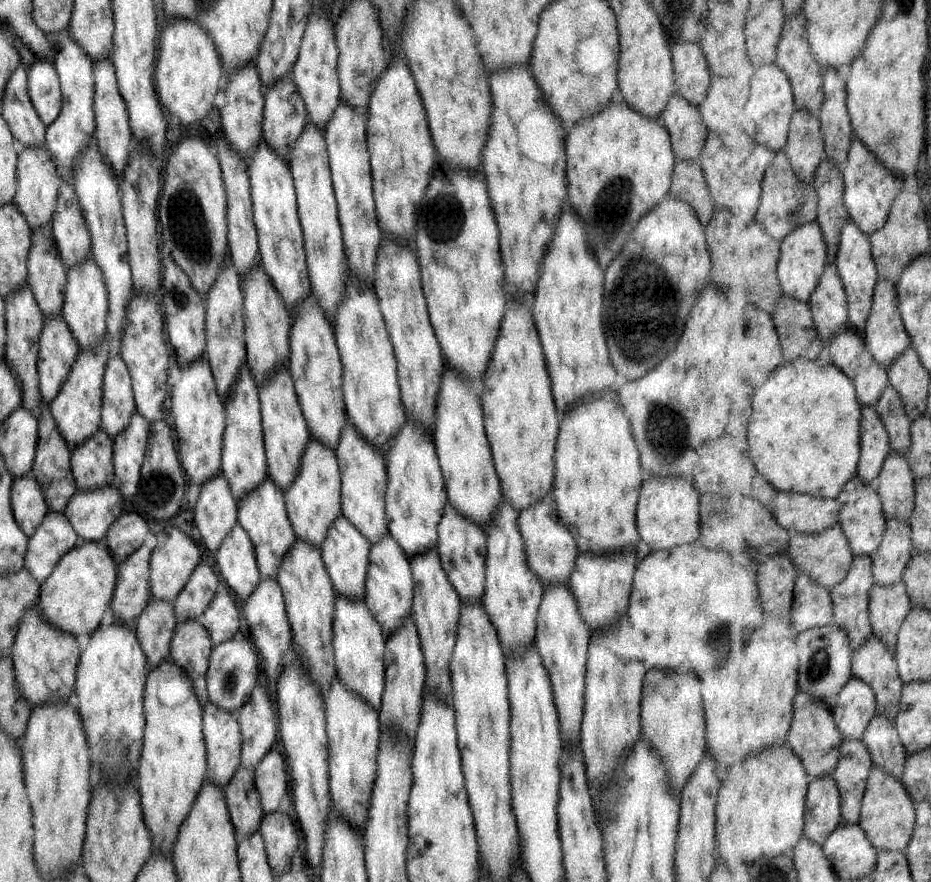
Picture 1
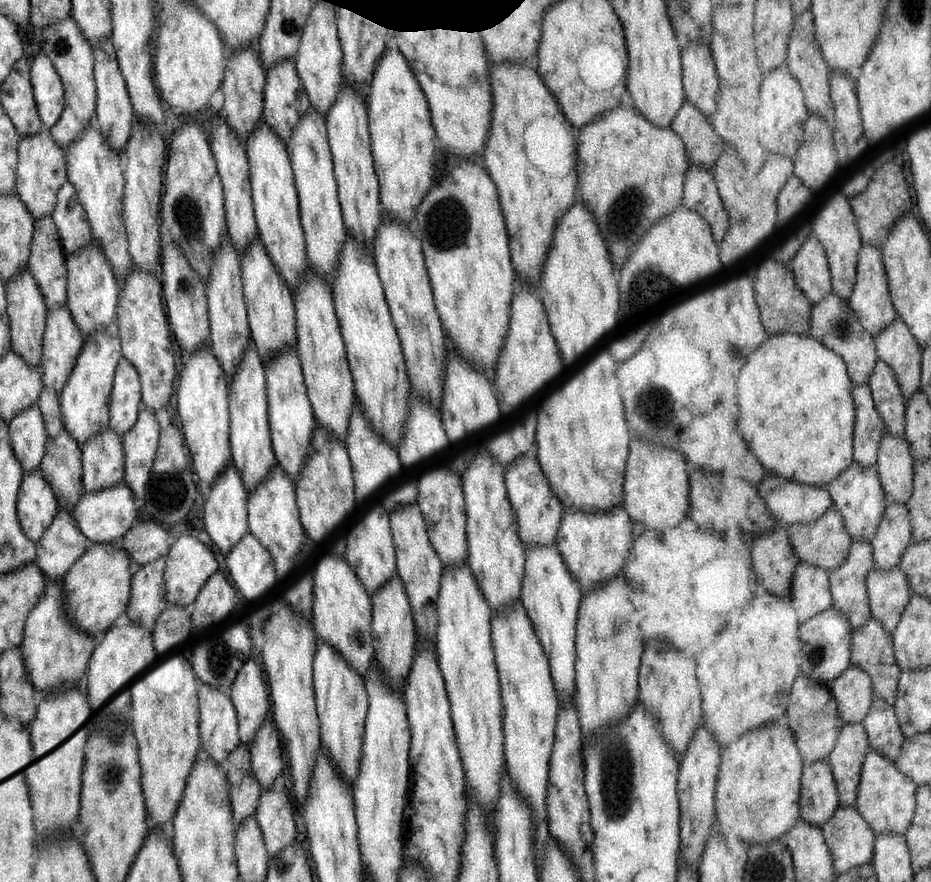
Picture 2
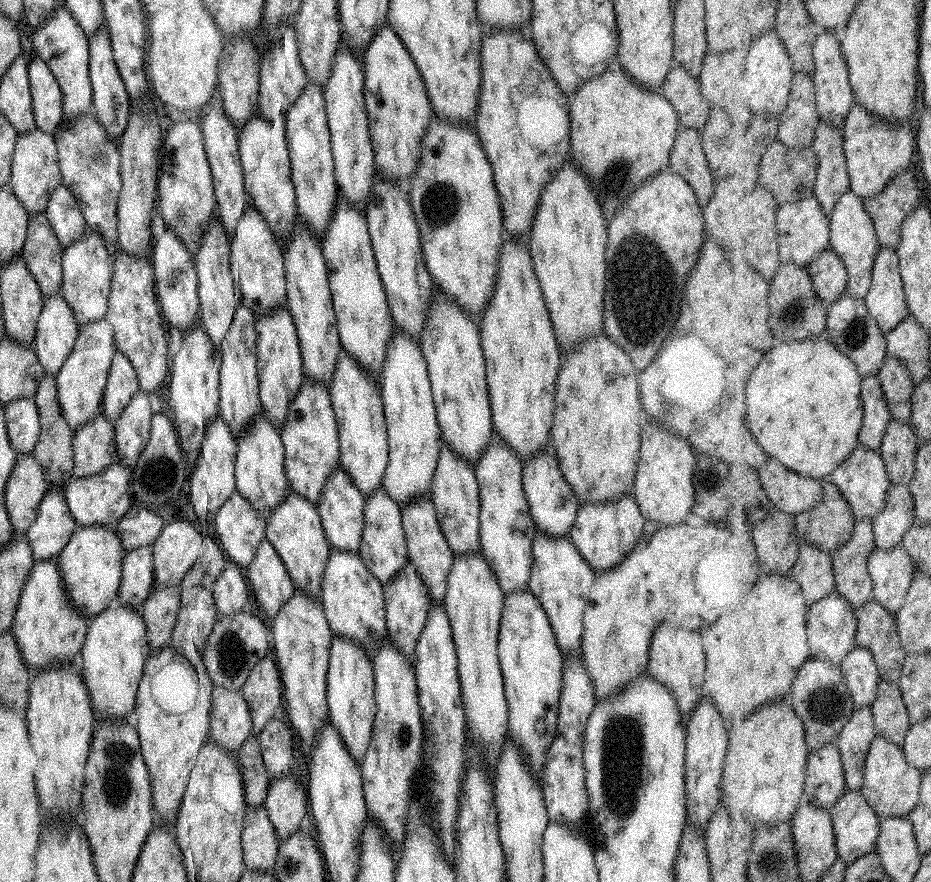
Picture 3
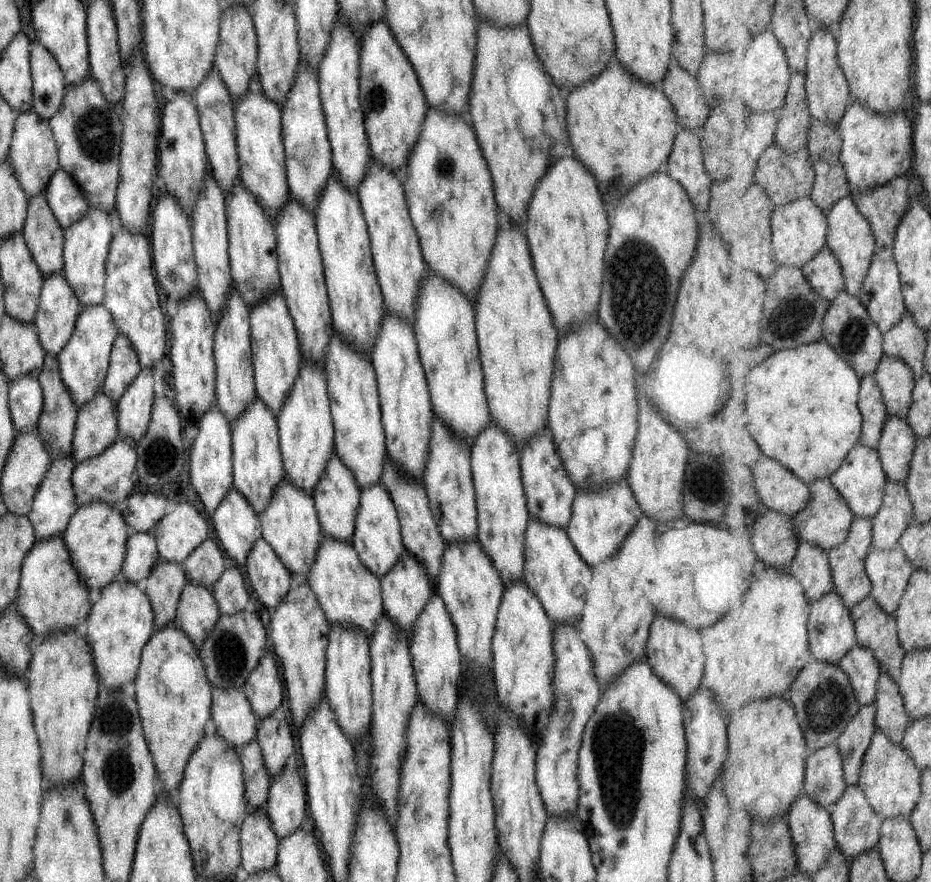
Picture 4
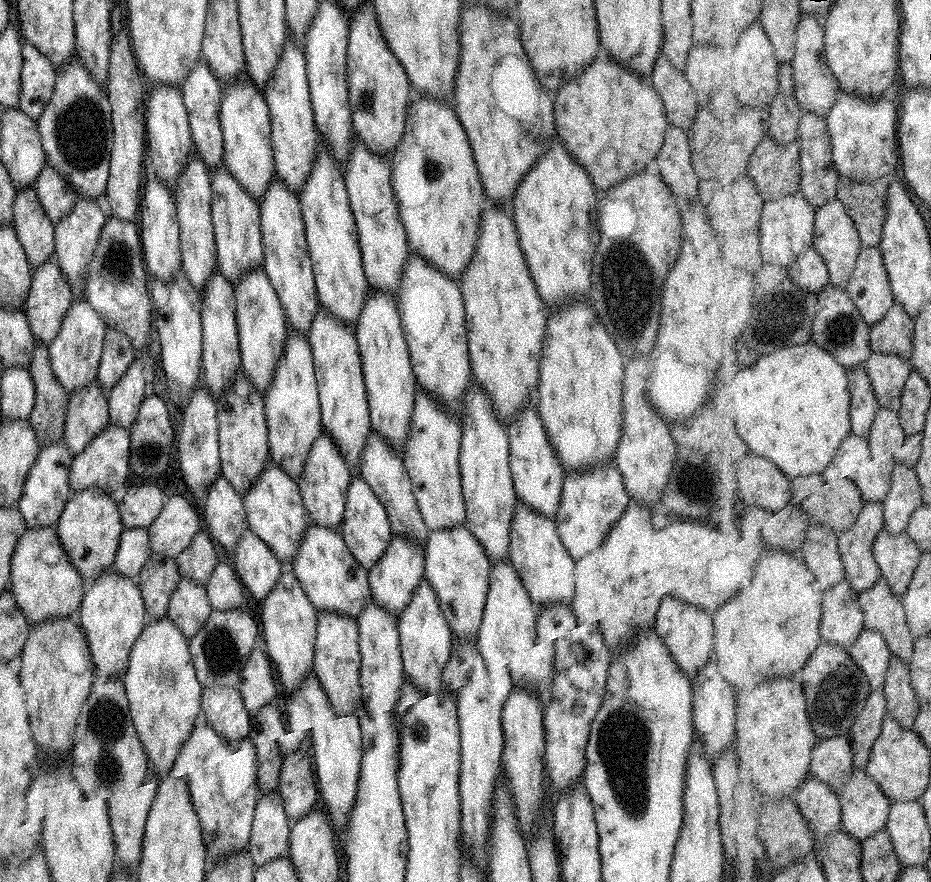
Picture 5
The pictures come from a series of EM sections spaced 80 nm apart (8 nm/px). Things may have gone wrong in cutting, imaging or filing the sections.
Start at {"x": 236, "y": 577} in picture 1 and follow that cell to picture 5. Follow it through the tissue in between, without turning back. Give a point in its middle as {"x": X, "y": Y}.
{"x": 223, "y": 510}

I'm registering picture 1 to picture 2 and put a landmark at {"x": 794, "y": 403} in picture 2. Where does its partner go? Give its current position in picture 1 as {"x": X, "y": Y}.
{"x": 802, "y": 415}

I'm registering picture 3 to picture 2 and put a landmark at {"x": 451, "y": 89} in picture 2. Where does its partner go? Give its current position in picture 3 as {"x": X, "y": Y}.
{"x": 448, "y": 74}

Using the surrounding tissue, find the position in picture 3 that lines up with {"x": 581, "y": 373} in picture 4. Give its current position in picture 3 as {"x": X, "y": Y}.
{"x": 582, "y": 364}

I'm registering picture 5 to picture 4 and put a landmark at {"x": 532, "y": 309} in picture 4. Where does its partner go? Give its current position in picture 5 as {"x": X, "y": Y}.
{"x": 522, "y": 313}

